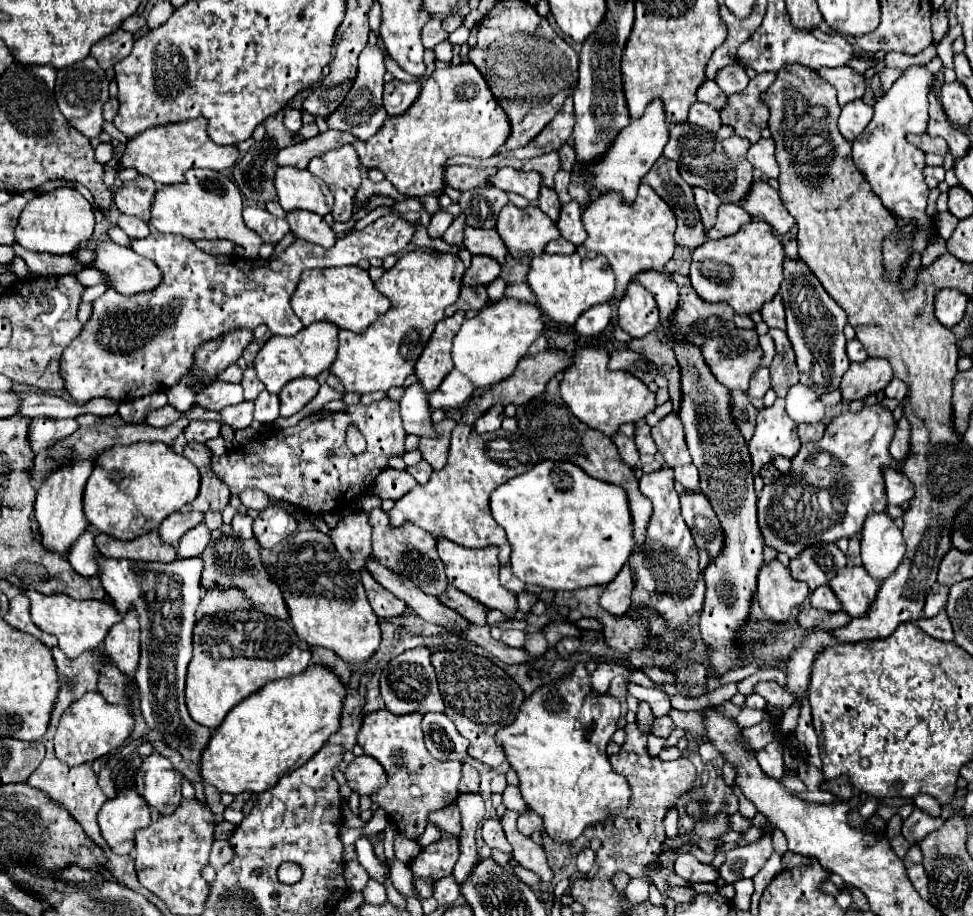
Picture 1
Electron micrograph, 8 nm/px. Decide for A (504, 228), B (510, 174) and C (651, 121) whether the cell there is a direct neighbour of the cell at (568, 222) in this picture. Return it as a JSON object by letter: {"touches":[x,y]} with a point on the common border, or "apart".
{"A":{"touches":[558,229]},"B":"apart","C":{"touches":[578,203]}}

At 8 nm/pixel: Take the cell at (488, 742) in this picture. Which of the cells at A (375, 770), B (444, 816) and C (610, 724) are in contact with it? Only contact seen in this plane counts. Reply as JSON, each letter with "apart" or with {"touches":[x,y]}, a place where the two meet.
{"A":"apart","B":"apart","C":{"touches":[506,726]}}

